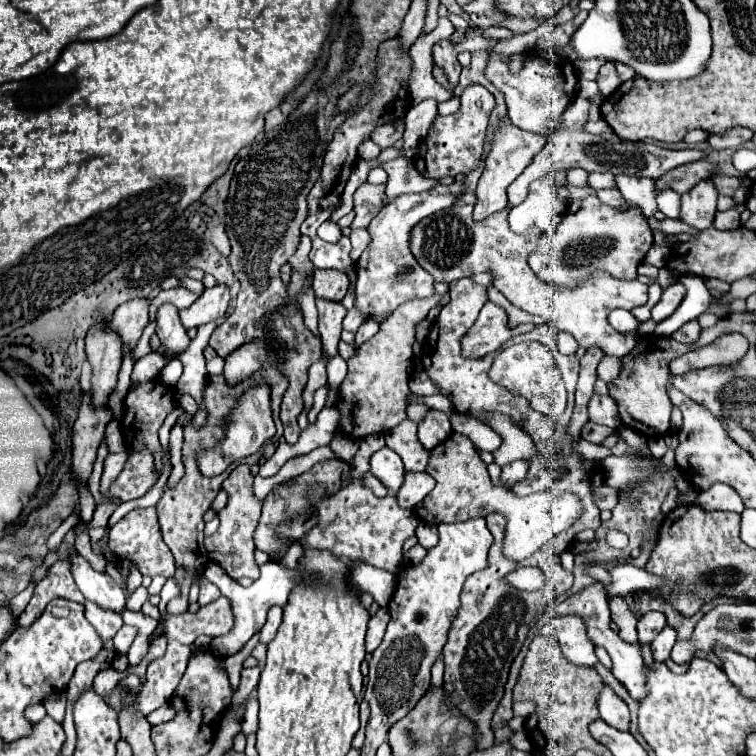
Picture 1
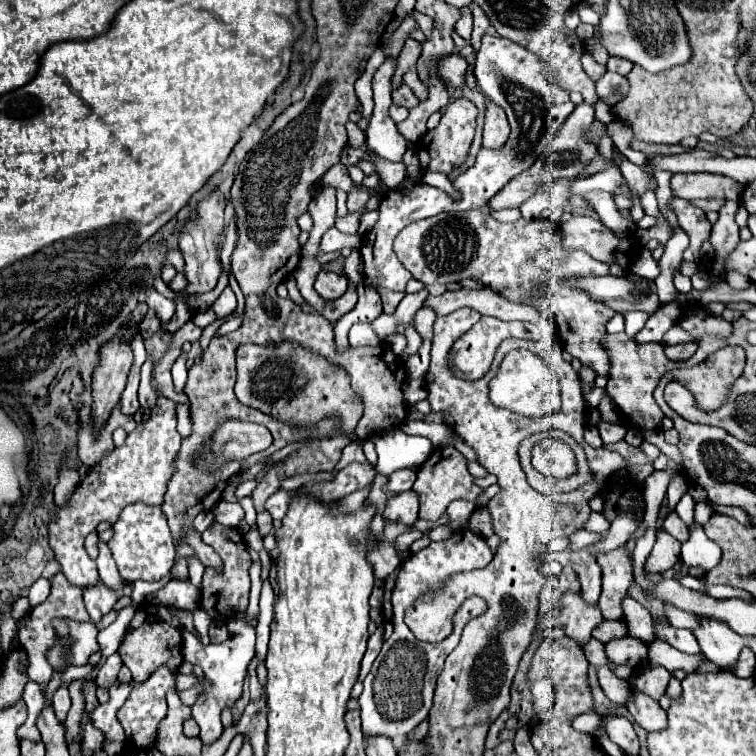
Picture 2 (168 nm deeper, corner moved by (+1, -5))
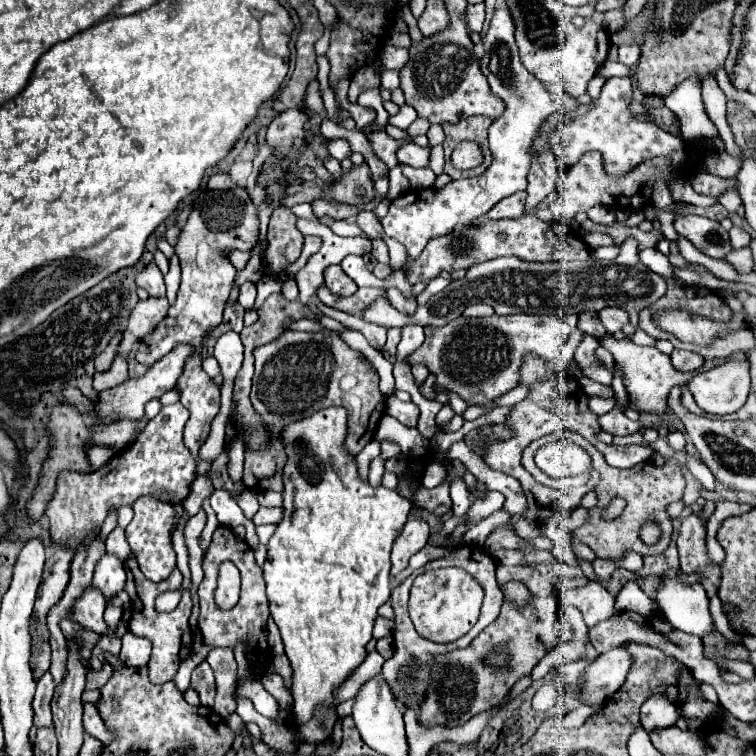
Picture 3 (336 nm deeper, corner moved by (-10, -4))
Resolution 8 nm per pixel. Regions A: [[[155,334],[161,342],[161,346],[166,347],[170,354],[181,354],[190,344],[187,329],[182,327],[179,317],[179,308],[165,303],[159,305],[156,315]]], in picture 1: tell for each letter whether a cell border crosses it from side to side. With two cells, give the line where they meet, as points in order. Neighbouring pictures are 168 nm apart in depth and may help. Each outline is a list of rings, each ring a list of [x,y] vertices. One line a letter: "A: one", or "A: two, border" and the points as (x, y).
A: one

